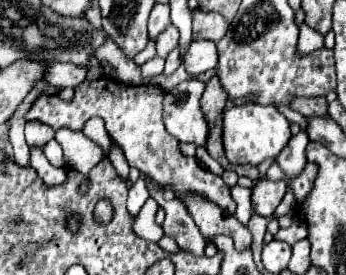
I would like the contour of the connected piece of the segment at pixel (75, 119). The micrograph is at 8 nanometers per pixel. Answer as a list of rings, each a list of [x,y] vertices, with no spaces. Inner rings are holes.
[[[98,78],[98,80],[84,80],[76,86],[76,94],[72,102],[64,102],[58,94],[40,94],[32,108],[28,110],[26,122],[38,120],[54,130],[70,128],[80,132],[84,124],[98,116],[106,124],[106,132],[112,138],[112,142],[122,148],[128,164],[132,168],[138,168],[142,174],[156,178],[160,184],[170,186],[172,190],[180,194],[198,192],[206,198],[214,200],[220,208],[234,214],[236,202],[230,196],[230,188],[224,184],[224,180],[210,170],[204,170],[204,166],[198,164],[196,158],[188,158],[180,152],[178,140],[172,138],[172,134],[166,132],[162,122],[162,98],[164,92],[160,88],[152,86],[130,86],[130,84],[118,84],[112,78]]]

